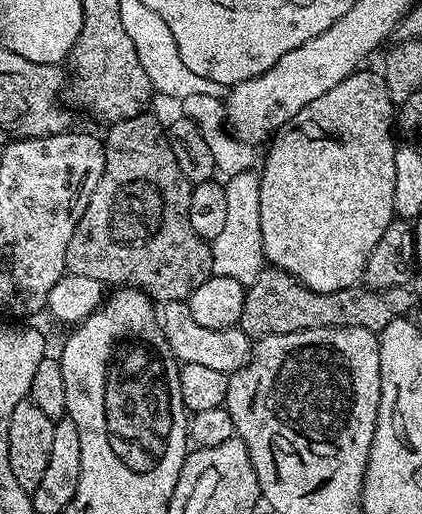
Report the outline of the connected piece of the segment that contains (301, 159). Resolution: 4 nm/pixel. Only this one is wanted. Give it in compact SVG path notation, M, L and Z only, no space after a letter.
M368 68L360 69L349 75L337 88L329 88L325 96L317 96L313 104L305 104L293 120L289 120L270 139L266 147L267 159L263 162L263 170L259 174L259 187L261 188L261 236L263 237L263 257L270 265L278 270L289 272L301 284L305 284L310 290L317 292L337 292L350 286L356 285L367 273L367 261L377 248L377 240L389 228L389 224L396 217L393 190L397 180L397 168L395 167L395 147L397 139L391 135L395 126L396 103L391 101L389 88L385 84L382 73L375 74Z

